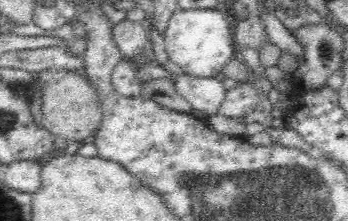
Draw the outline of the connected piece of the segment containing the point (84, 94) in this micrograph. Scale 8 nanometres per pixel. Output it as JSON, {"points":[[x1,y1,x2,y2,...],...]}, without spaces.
{"points":[[46,69,33,74,33,84,42,99,43,127,64,141,85,142,91,139,100,120,101,111,94,86,81,72]]}

